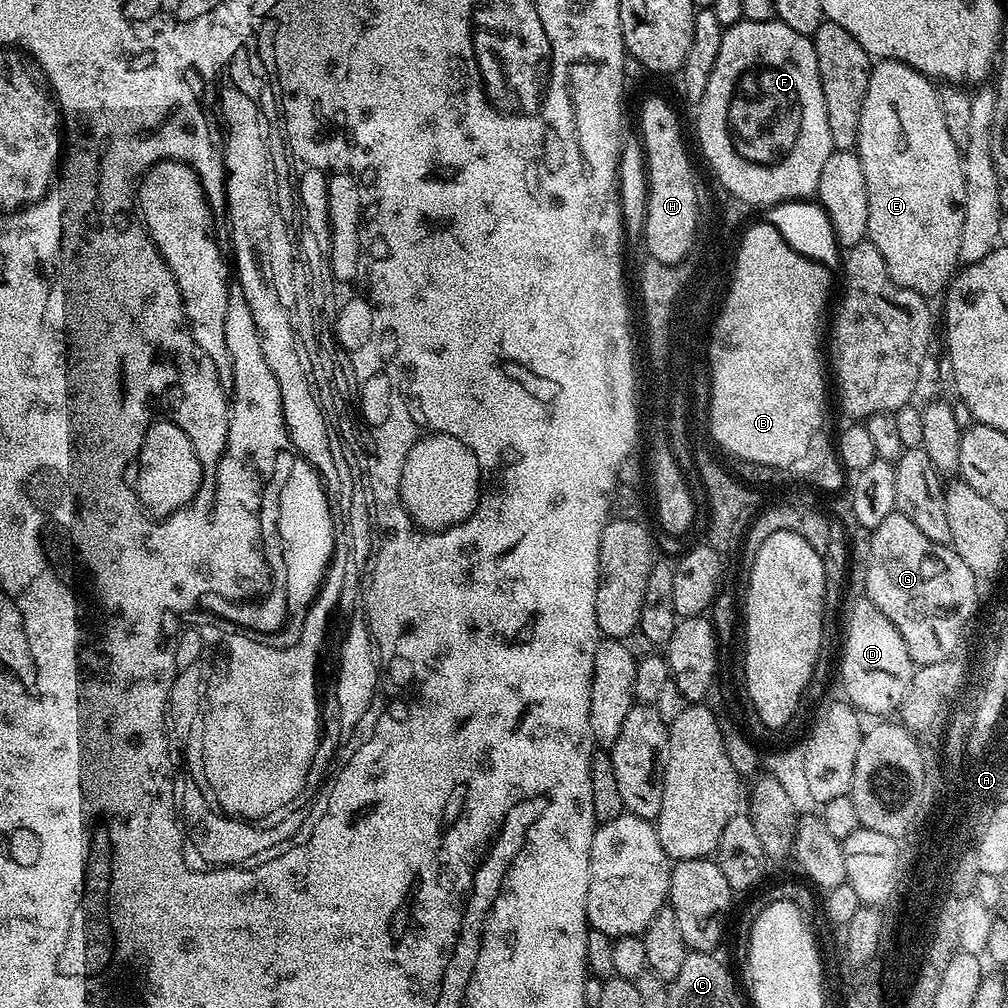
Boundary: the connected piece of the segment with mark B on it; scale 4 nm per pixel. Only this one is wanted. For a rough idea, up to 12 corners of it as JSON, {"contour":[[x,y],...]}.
{"contour":[[749,223],[716,436],[788,464],[825,427],[825,265]]}

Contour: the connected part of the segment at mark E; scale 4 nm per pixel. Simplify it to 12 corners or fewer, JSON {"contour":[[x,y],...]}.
{"contour":[[873,63],[867,239],[925,298],[960,264],[966,178],[937,85]]}

